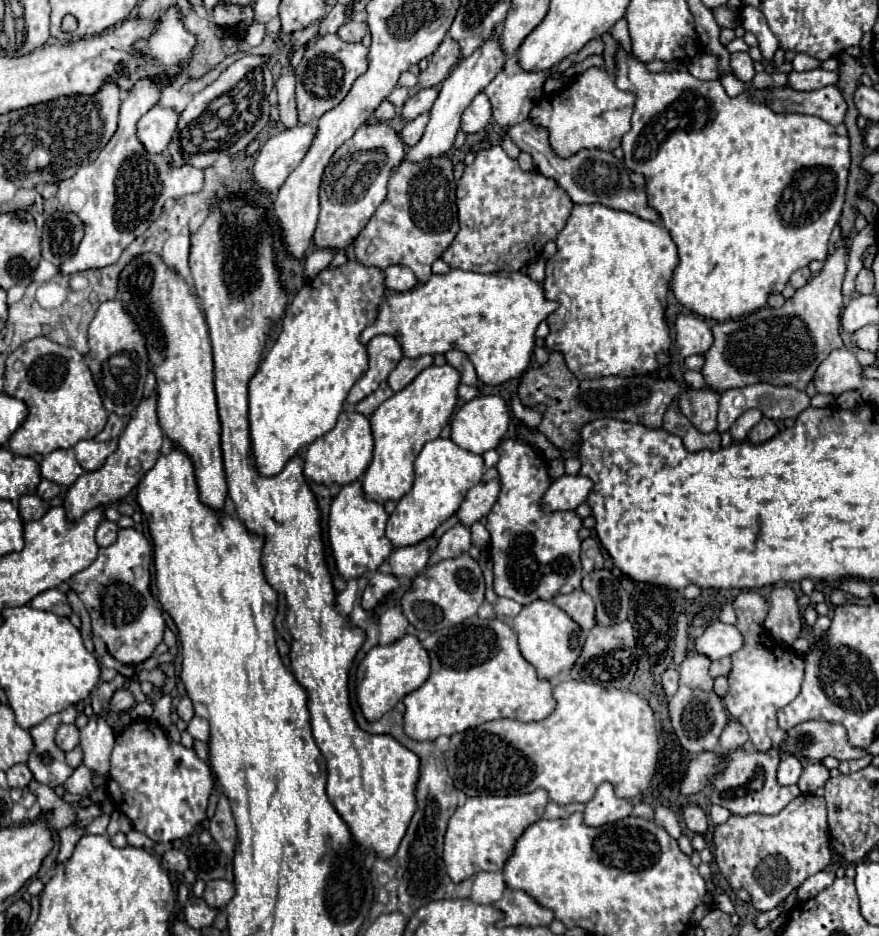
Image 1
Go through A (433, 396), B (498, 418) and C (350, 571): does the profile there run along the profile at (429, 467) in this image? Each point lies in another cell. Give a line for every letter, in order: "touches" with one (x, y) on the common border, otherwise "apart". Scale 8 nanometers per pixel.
A: touches (414, 470)
B: touches (464, 448)
C: touches (385, 533)

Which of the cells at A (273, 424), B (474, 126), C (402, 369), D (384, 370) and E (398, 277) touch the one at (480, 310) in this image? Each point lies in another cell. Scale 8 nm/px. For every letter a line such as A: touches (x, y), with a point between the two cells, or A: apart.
A: touches (370, 323)
B: apart
C: touches (418, 356)
D: touches (391, 336)
E: touches (406, 290)

